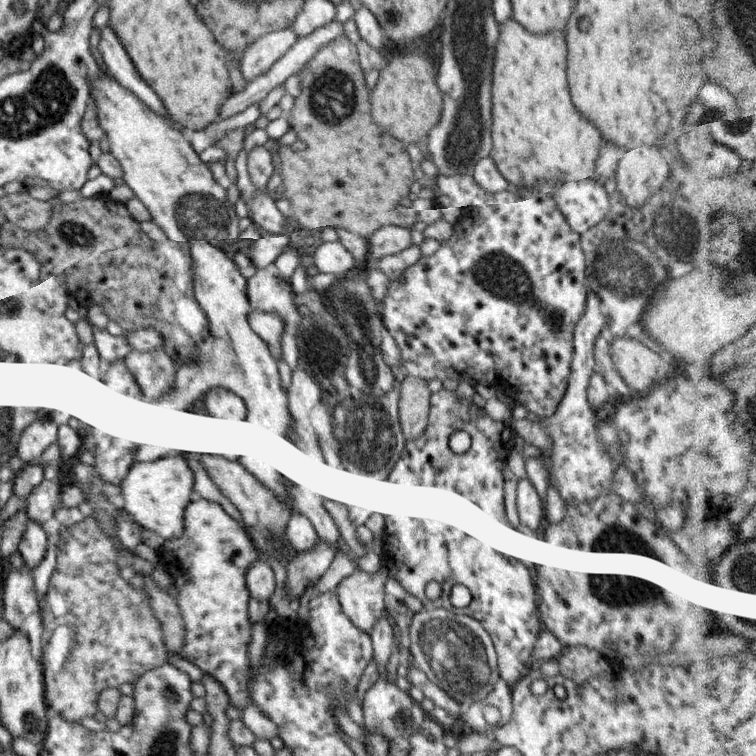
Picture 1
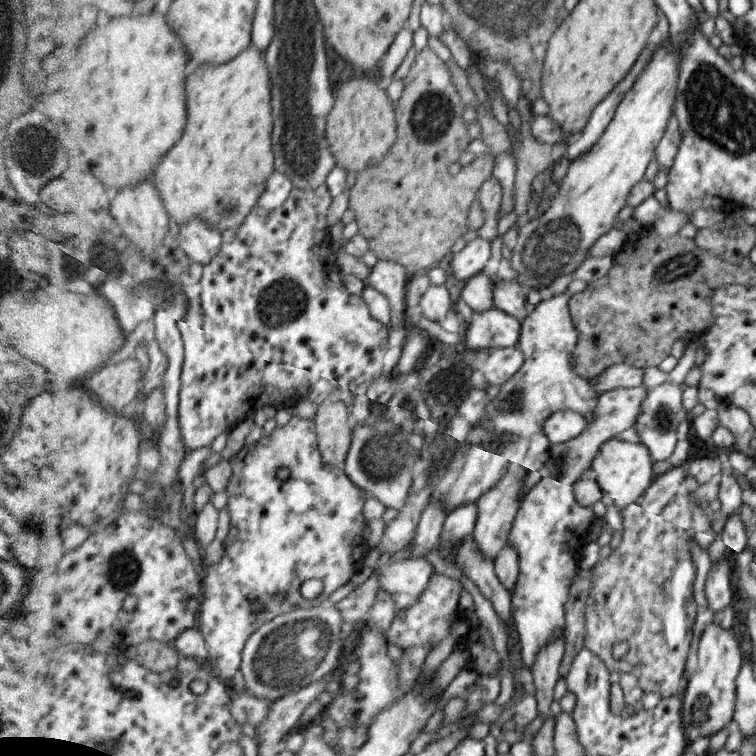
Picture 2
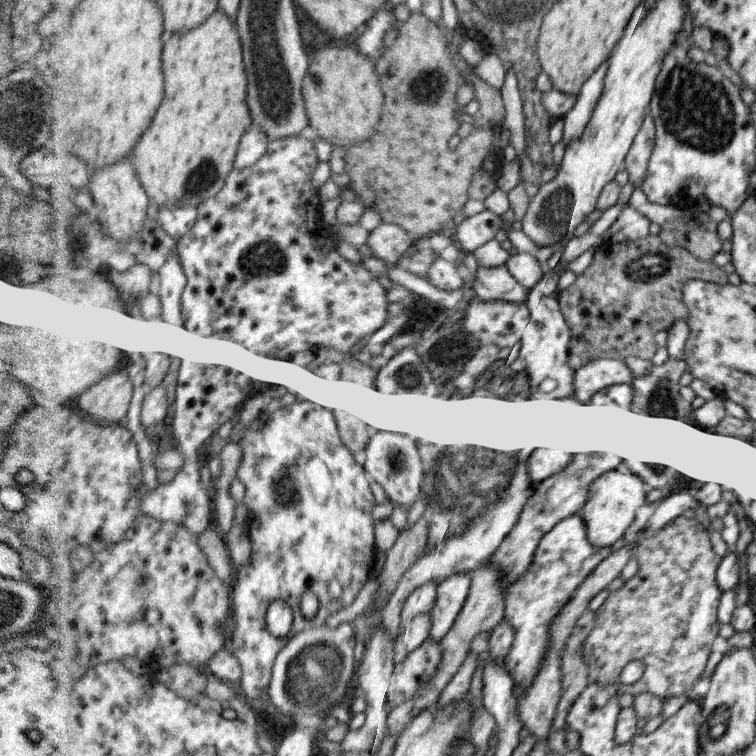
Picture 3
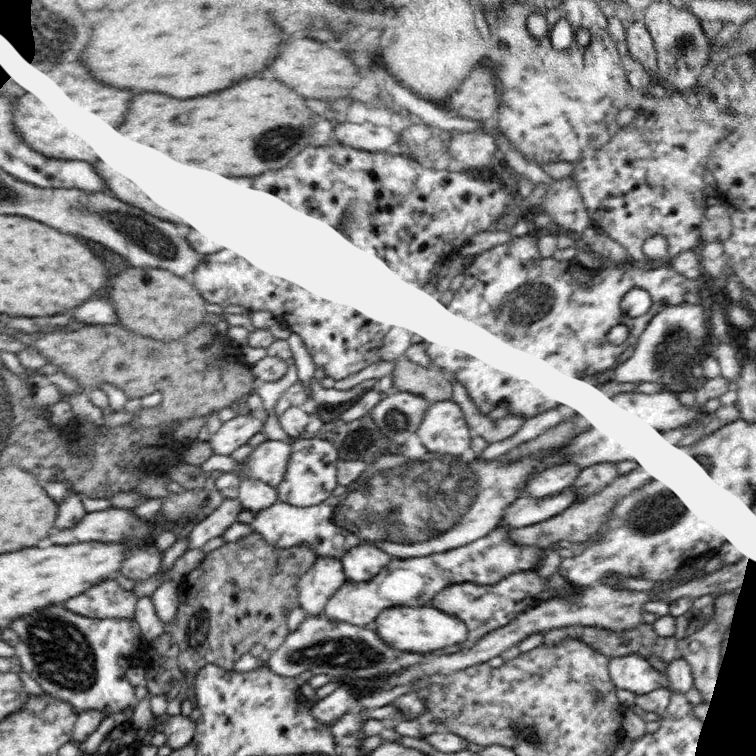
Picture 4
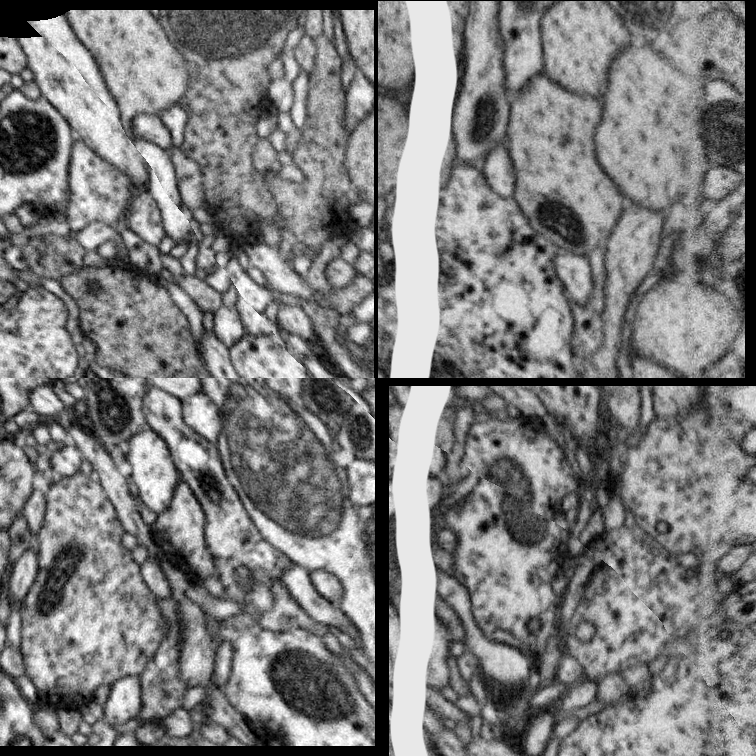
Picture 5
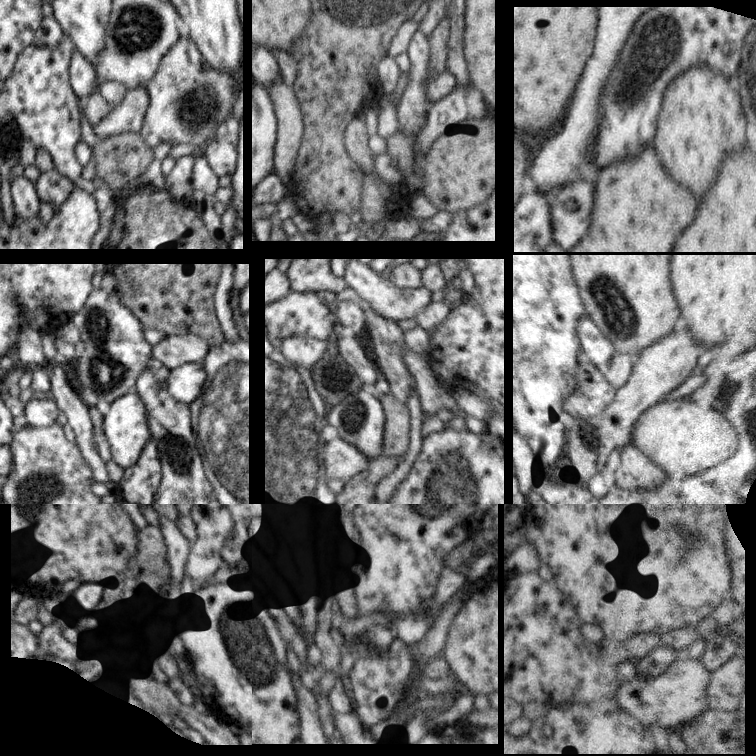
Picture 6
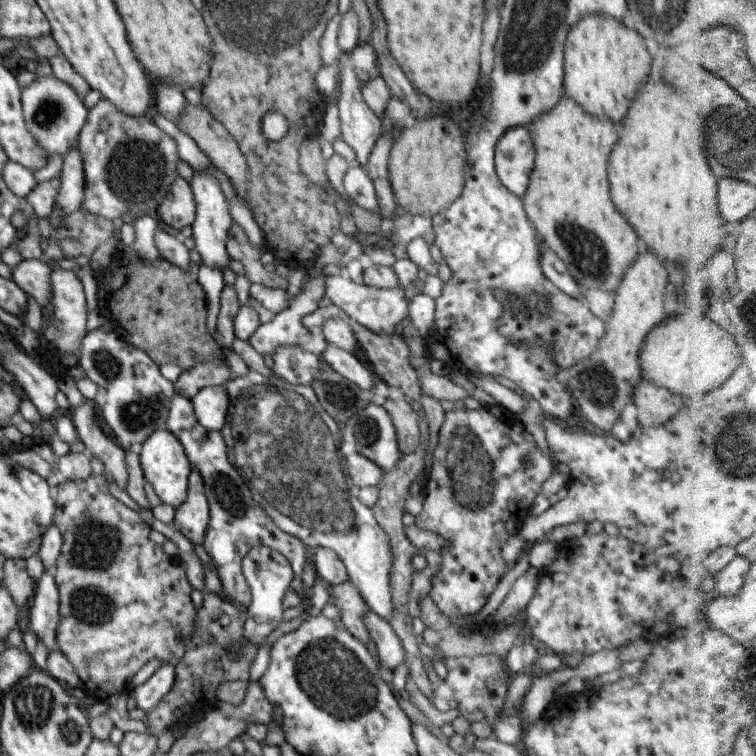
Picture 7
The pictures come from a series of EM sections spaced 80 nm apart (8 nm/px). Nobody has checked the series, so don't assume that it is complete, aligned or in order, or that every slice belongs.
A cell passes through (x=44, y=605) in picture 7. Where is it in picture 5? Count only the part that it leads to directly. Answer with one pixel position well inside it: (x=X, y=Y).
(x=20, y=584)

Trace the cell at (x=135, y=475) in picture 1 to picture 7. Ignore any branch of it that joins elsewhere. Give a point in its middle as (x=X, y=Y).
(x=165, y=462)

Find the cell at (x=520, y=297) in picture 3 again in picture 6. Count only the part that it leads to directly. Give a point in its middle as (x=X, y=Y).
(x=312, y=274)

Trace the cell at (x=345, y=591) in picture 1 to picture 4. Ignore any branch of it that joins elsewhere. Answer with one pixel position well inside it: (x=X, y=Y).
(x=549, y=482)

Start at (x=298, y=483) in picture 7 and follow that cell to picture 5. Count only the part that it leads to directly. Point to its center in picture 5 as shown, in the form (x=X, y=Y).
(x=293, y=492)

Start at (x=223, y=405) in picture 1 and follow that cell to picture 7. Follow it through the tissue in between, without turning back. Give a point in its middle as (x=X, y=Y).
(x=212, y=404)

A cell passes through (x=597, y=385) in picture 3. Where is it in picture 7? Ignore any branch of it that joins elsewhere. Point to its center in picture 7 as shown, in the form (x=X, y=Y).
(x=204, y=375)

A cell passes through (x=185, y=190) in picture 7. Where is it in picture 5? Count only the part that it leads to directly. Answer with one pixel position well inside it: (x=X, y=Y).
(x=144, y=217)

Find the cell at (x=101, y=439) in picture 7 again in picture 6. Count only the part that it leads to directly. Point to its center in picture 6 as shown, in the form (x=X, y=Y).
(x=70, y=403)

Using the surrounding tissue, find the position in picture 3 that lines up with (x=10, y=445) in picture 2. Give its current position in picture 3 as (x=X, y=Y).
(x=5, y=461)

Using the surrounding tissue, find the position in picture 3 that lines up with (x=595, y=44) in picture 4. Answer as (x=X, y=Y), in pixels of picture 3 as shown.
(x=16, y=516)

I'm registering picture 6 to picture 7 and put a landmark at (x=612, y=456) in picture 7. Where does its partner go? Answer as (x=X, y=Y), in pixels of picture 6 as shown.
(x=566, y=504)

